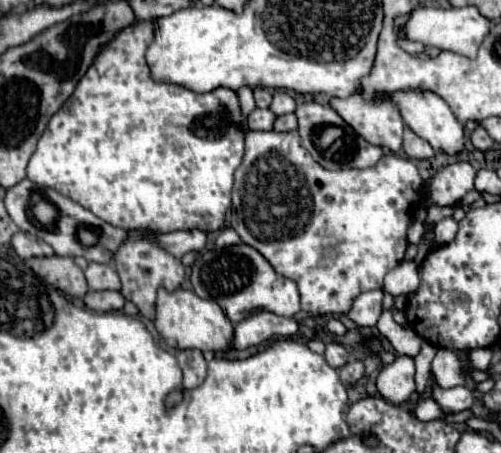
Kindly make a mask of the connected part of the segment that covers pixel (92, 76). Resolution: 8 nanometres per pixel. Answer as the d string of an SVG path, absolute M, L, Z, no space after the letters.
M138 21L130 27L126 27L112 43L108 43L98 53L94 65L78 81L74 95L50 119L44 135L38 141L38 149L34 151L34 155L28 163L28 179L38 183L38 185L56 189L58 193L70 197L72 201L76 201L84 209L90 209L102 221L106 221L110 225L118 225L122 229L150 229L154 233L170 233L170 231L178 231L178 229L200 229L200 231L212 233L212 231L218 231L224 225L224 223L214 223L214 221L218 221L218 219L222 221L226 211L230 209L230 191L232 191L232 185L234 185L234 171L242 163L242 155L244 155L244 133L238 127L238 123L242 119L238 97L236 97L234 91L224 89L224 87L218 87L210 93L194 93L194 91L184 89L180 85L154 83L146 75L148 65L144 61L144 53L150 45L152 35L154 35L152 27L154 27L154 21Z

